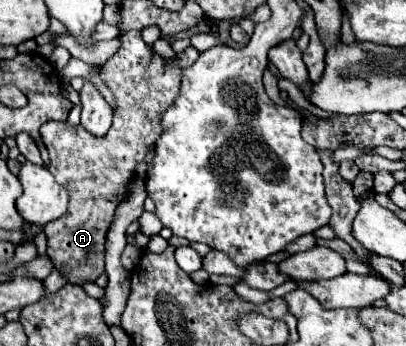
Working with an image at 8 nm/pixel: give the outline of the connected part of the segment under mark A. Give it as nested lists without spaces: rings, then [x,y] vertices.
[[[129,30],[127,34],[121,36],[121,48],[101,66],[101,80],[107,82],[107,86],[113,90],[117,98],[117,110],[113,112],[113,126],[109,128],[107,138],[95,138],[87,134],[87,130],[83,130],[81,126],[69,128],[65,122],[47,122],[41,126],[41,138],[51,158],[47,168],[69,194],[67,212],[61,218],[43,226],[43,232],[47,236],[47,256],[51,258],[55,270],[59,270],[69,284],[83,286],[85,282],[95,282],[105,272],[105,236],[111,226],[115,208],[127,196],[127,184],[131,182],[131,178],[135,178],[135,164],[145,158],[145,154],[161,134],[159,118],[179,92],[179,78],[183,68],[191,66],[197,60],[197,56],[199,56],[197,48],[189,46],[185,52],[177,56],[175,66],[169,66],[143,42],[141,32]]]

